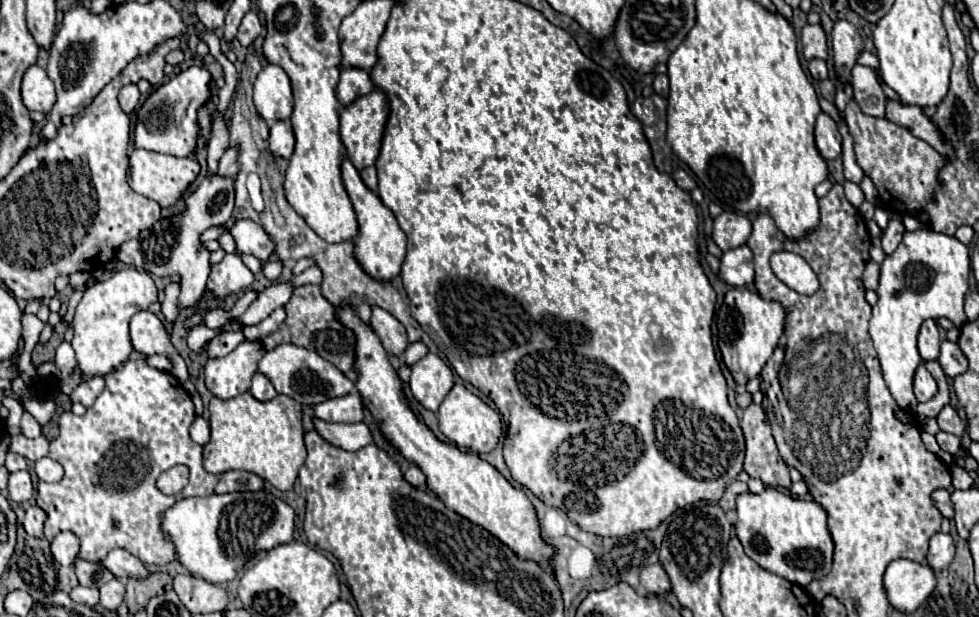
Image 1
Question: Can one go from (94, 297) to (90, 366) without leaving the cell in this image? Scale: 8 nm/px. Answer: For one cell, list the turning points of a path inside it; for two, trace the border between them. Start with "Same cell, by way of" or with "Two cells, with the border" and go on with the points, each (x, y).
Same cell, by way of (92, 348)

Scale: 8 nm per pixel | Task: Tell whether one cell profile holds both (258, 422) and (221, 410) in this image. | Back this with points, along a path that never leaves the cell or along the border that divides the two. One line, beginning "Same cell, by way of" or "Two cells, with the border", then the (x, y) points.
Same cell, by way of (238, 419)

